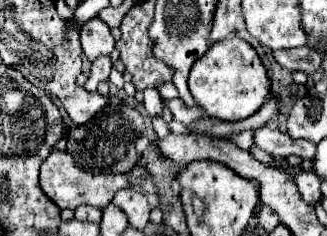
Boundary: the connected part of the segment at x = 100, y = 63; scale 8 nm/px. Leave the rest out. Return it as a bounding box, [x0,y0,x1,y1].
[84,56,112,90]

